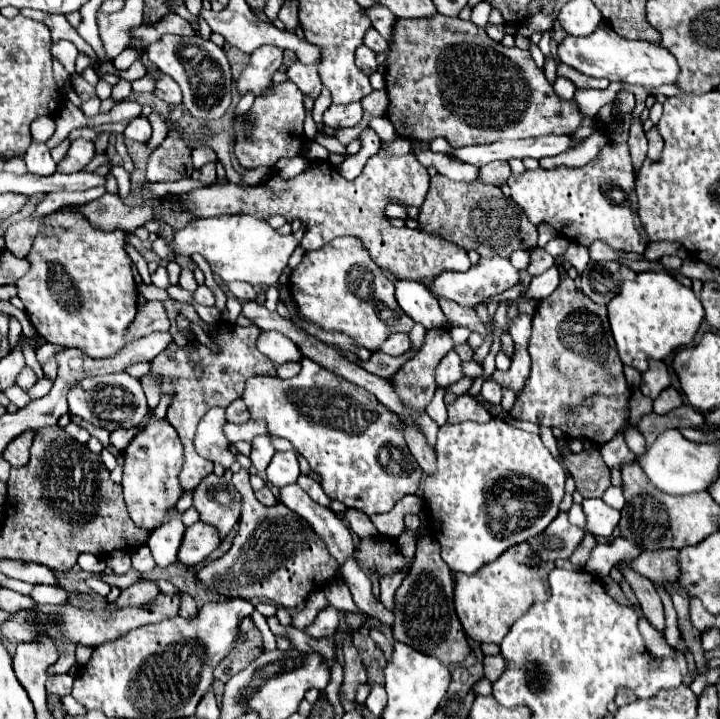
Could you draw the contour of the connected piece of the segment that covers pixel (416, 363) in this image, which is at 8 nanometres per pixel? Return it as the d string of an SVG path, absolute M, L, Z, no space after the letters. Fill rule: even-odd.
M428 329L426 333L426 339L424 339L424 345L422 349L418 351L418 355L414 359L410 359L404 367L400 367L392 377L388 377L388 381L392 383L396 395L400 397L402 405L410 411L418 411L418 413L426 413L426 407L428 403L432 401L434 397L434 391L436 391L436 367L438 363L442 361L442 357L452 349L452 339L450 339L450 333L448 331L442 331L442 329Z

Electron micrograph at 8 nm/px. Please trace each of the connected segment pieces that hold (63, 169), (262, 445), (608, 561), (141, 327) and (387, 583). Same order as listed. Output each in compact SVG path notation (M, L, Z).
M76 139L68 149L64 161L58 163L60 173L75 173L81 171L94 157L95 149L92 141Z
M262 433L262 435L256 435L252 439L252 453L250 453L250 459L252 459L252 465L264 473L268 463L272 461L276 449L274 449L274 443L272 443L272 435L270 433Z
M616 539L610 545L596 545L590 553L588 563L584 565L584 569L588 573L594 573L594 577L604 579L610 575L612 567L622 561L622 559L634 559L638 557L640 549L634 549L634 545L630 545L626 539Z
M148 301L144 307L138 309L138 317L134 325L130 325L130 333L126 335L128 341L140 339L152 331L166 331L170 329L170 319L162 301Z
M406 568L396 571L396 573L392 573L392 575L384 575L382 579L380 579L380 601L382 601L382 605L386 607L386 609L394 609L394 593L396 593L396 589L400 587L400 583L402 583L402 579L406 577L406 573L408 570Z

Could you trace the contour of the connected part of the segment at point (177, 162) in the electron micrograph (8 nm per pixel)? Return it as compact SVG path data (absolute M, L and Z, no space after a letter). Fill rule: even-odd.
M172 123L172 129L164 143L150 155L148 159L148 181L180 181L188 173L192 173L192 159L190 159L190 147L184 141L182 131L176 123Z

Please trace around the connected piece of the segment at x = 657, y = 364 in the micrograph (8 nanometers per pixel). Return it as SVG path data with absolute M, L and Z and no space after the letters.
M650 361L650 369L642 375L642 383L640 383L640 391L650 397L656 399L666 387L670 387L672 379L668 373L668 367L664 361Z

